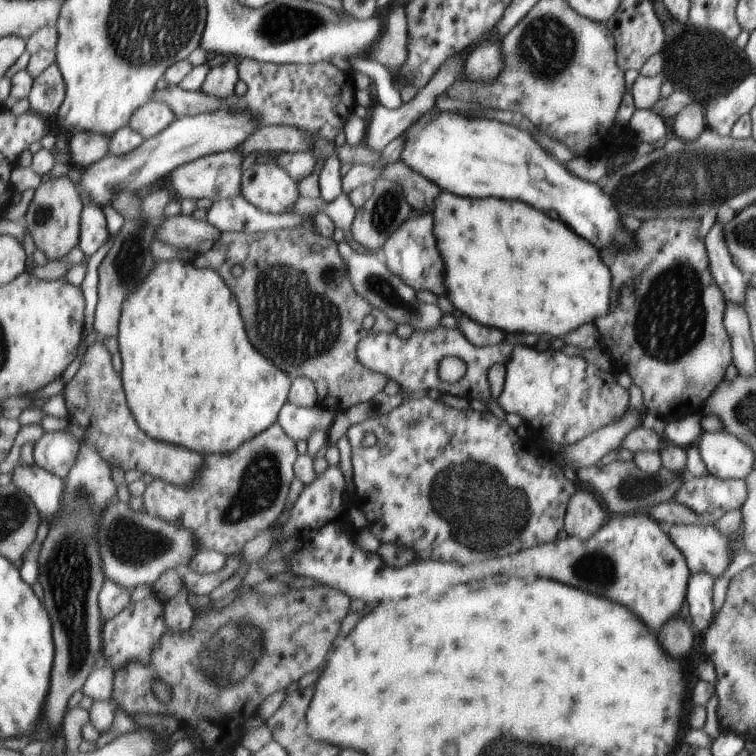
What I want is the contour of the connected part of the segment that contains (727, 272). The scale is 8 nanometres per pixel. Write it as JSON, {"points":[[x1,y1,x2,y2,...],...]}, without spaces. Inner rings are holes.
{"points":[[716,220,704,239,709,254,710,272,713,273,717,284,721,286,725,302,740,304,744,307,749,277,732,260,724,240,724,228,726,225]]}

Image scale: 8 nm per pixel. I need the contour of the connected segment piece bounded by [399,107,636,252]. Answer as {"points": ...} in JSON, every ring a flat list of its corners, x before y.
{"points":[[434,107,428,108,428,112,424,112,422,118,410,124,402,136,406,138,404,142,406,146,399,159,420,176,425,176,426,180,437,184,442,191,452,192,454,196,462,196,462,198,492,196,492,198,502,198,502,200,520,200,542,212,550,212,550,210,558,212,560,220,566,220,566,224,570,224,570,228,574,228,578,236,586,236,586,240,590,240,590,244,594,244,600,250,604,246,616,248,620,252,634,250,634,244,636,244,634,234,624,226,622,214,612,204,610,196,598,184,582,180,574,176,570,170,566,170,562,164,558,164,556,158,544,152,534,142,534,138,524,130,518,130,510,124,502,124,498,120,468,118,462,112,458,114,458,110,448,112]]}

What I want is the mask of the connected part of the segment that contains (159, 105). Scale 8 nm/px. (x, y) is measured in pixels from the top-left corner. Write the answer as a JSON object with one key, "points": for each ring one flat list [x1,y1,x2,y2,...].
{"points":[[153,100,136,112,133,120,130,120,130,126,146,139,153,139,170,128,176,119,177,115,168,102]]}

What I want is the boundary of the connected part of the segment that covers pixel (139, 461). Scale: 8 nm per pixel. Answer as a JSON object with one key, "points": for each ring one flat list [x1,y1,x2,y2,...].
{"points":[[101,338,88,349,80,370,63,391,69,416,88,430,85,442,94,445,112,468,120,466,124,472,140,470,184,488,194,482,198,470,204,466,201,454,173,443,160,442,144,432,128,404,122,374,114,368,113,352]]}

